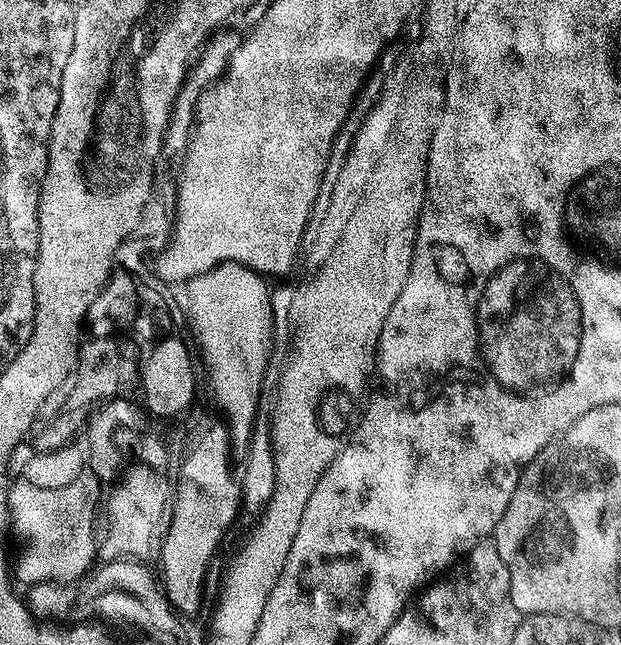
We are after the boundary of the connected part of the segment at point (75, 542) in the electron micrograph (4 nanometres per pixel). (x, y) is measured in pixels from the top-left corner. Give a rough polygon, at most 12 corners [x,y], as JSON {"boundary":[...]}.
{"boundary":[[102,481],[12,488],[24,586],[72,581],[98,556]]}

